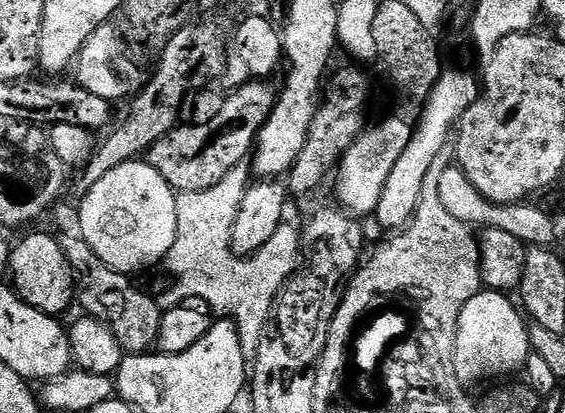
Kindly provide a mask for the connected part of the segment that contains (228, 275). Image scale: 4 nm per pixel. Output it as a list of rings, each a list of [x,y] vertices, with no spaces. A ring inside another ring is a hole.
[[[245,162],[228,171],[227,176],[211,189],[177,193],[176,242],[172,242],[172,250],[168,250],[164,261],[164,268],[174,275],[174,285],[160,296],[166,308],[201,302],[211,313],[222,318],[233,317],[233,312],[242,312],[240,340],[250,362],[258,356],[260,338],[270,321],[274,300],[300,264],[300,232],[290,222],[283,222],[271,240],[253,256],[238,256],[233,252],[233,223],[251,183],[252,168]]]

